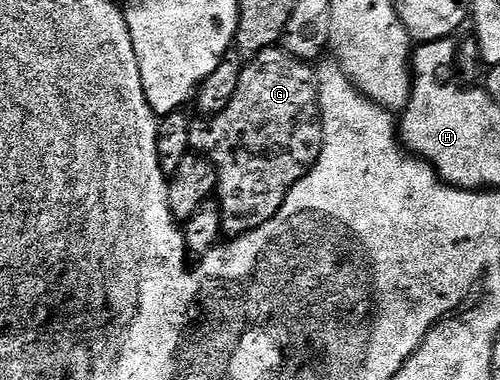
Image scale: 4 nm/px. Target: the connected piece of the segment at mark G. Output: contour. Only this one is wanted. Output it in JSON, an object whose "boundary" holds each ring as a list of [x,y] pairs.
{"boundary":[[[281,46],[266,48],[257,53],[257,55],[250,57],[243,65],[241,82],[237,82],[237,91],[233,94],[233,98],[229,98],[229,106],[225,106],[225,110],[221,110],[215,116],[198,119],[191,120],[189,142],[194,151],[209,157],[219,167],[217,199],[220,206],[220,216],[223,219],[222,231],[231,238],[243,236],[247,232],[252,232],[257,226],[269,222],[269,218],[273,218],[277,214],[277,210],[281,210],[289,190],[317,162],[317,158],[323,149],[323,119],[319,113],[319,77],[316,69],[308,61],[293,58],[293,54],[289,54]]]}

